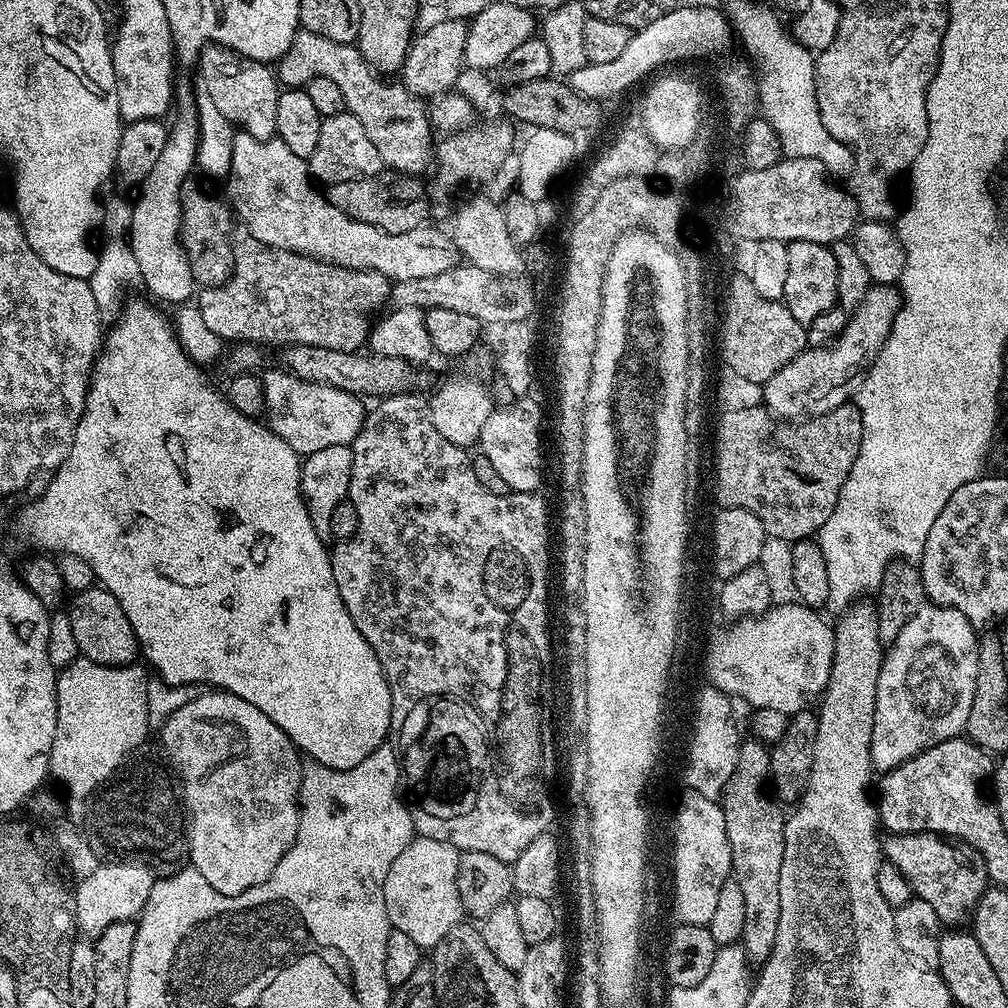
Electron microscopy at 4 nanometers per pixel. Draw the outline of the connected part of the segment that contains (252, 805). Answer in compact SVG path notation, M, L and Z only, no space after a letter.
M219 690L201 692L204 692L201 696L186 701L177 712L169 714L168 721L164 724L164 744L168 747L166 755L182 785L182 804L186 809L186 852L189 857L192 855L191 867L197 868L202 874L202 878L206 878L206 882L210 882L210 886L214 886L214 890L218 890L218 894L240 896L246 890L270 879L274 874L274 866L278 866L278 862L290 850L292 843L296 841L301 810L302 763L300 764L300 760L302 761L302 756L292 745L286 733L278 726L274 726L274 722L270 722L270 718L266 718L266 714L262 714L262 710L258 710L258 706L250 706L250 702L229 692Z

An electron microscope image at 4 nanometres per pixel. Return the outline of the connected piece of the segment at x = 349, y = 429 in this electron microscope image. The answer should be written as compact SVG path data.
M287 370L270 376L264 376L262 383L264 385L264 412L267 427L271 428L276 437L282 438L285 448L292 449L295 455L303 458L314 454L318 450L326 450L326 446L351 445L360 433L360 427L364 424L366 408L360 405L361 397L354 392L347 392L334 386L325 384L305 384L297 376L292 375Z

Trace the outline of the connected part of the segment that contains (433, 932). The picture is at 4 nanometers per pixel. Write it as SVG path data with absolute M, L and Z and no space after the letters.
M422 836L413 839L412 844L406 846L406 850L402 850L402 854L398 854L398 858L394 858L394 862L386 874L384 897L386 898L388 923L395 931L414 938L414 942L418 942L421 950L435 948L438 942L442 942L442 938L446 938L446 934L450 934L450 930L454 930L456 925L461 923L462 917L465 915L458 894L458 862L461 855L460 849L450 846L446 842L438 842L434 838Z

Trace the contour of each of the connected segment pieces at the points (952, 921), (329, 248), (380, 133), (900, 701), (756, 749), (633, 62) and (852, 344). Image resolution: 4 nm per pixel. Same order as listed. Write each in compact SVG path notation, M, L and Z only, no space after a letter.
M906 832L887 838L889 840L885 839L882 844L883 859L898 866L906 882L910 882L913 893L934 906L934 914L938 914L941 925L967 925L984 889L990 884L982 854L962 840L935 832Z
M237 131L232 151L232 171L227 177L227 184L229 196L227 199L234 205L239 223L241 220L248 227L245 228L247 235L258 238L258 242L266 242L266 246L271 248L300 252L304 256L313 256L315 260L322 260L326 264L337 264L343 268L377 272L393 282L433 277L458 264L456 246L447 231L439 232L436 228L428 228L429 226L407 230L385 230L376 228L373 224L358 222L342 210L338 210L338 206L329 202L327 195L310 179L307 160L298 158L298 154L291 152L286 142L282 142L279 138L256 140L250 134Z
M297 31L290 50L278 62L278 80L288 88L304 88L315 76L330 78L342 90L346 109L362 122L370 142L374 142L382 162L393 172L404 172L419 177L434 164L434 129L430 123L426 104L419 96L412 95L403 83L391 84L391 79L376 72L362 58L355 44L335 44L322 34Z
M933 604L920 607L918 614L899 632L885 651L875 690L874 730L871 734L872 767L879 773L897 768L938 742L952 740L966 727L976 690L978 634L964 614Z
M759 738L741 739L740 749L738 750L737 766L730 775L729 781L726 782L724 794L722 797L722 807L724 809L724 817L726 818L726 838L730 838L730 858L732 859L732 876L738 882L738 886L742 886L742 899L746 905L746 923L742 926L742 934L739 943L742 945L744 953L748 955L749 961L753 965L762 966L770 958L770 954L774 950L774 938L778 938L778 914L782 914L782 894L778 894L778 878L782 878L782 854L784 853L784 822L785 813L780 813L781 805L770 795L769 789L764 789L765 782L769 779L769 768L771 766L771 758L769 756L769 745L765 744Z
M678 6L670 10L670 14L662 14L662 18L650 22L650 26L635 29L630 42L626 42L626 50L622 50L614 62L587 63L574 70L570 85L577 95L587 100L603 102L602 100L608 100L611 96L634 87L643 76L651 77L656 72L655 68L660 68L663 64L676 64L679 60L700 60L703 56L718 51L733 34L728 18L719 7Z
M877 284L869 288L866 298L856 307L855 312L849 315L848 324L836 340L827 347L805 347L804 351L795 356L778 374L774 374L774 378L767 380L762 386L763 407L767 408L777 421L800 422L805 418L825 416L827 412L832 412L838 406L849 403L859 390L862 377L872 367L886 338L892 332L892 323L900 312L901 303L901 293L895 287Z

